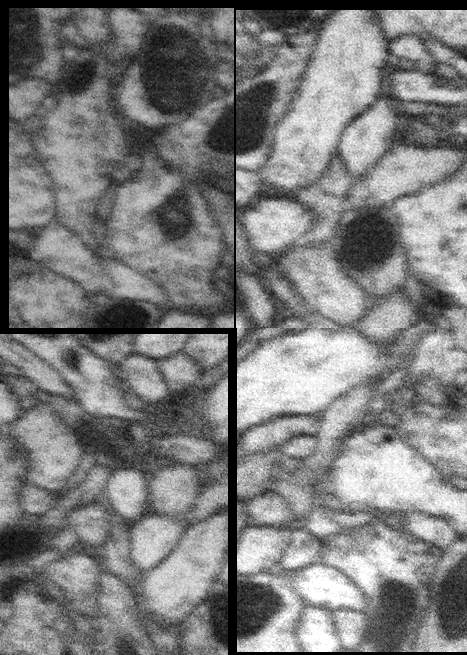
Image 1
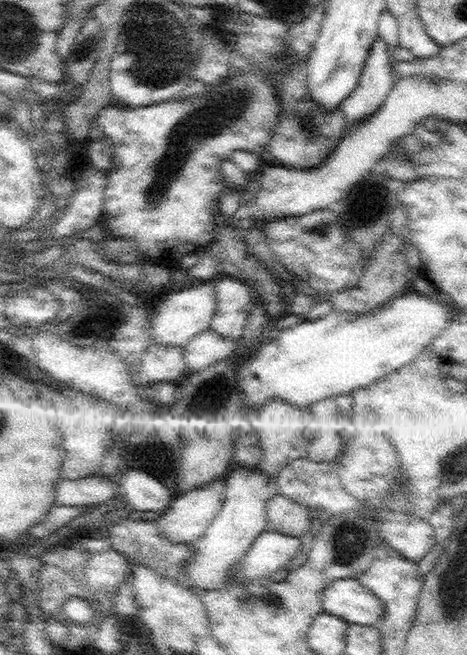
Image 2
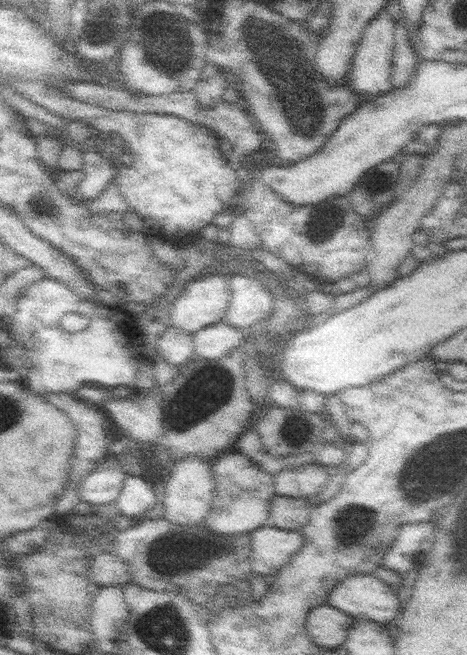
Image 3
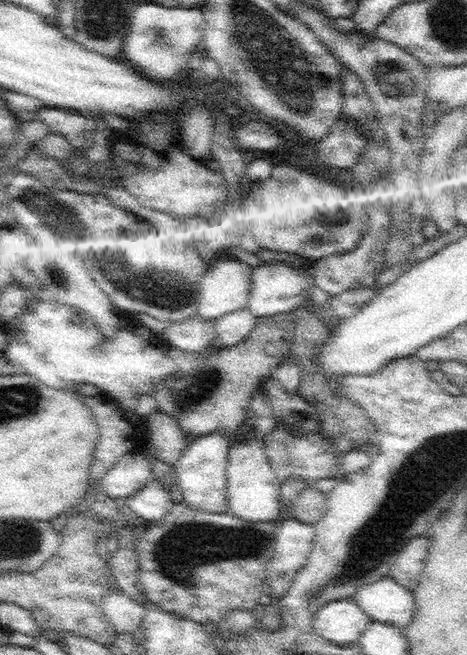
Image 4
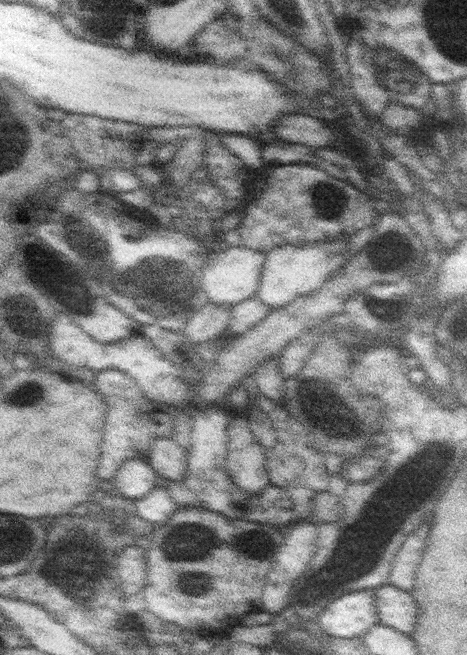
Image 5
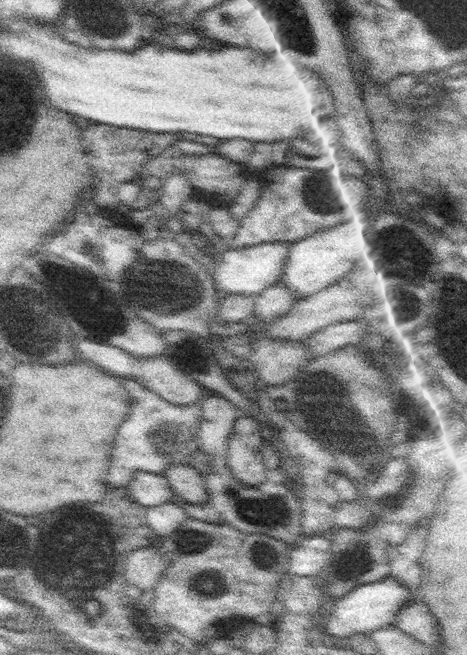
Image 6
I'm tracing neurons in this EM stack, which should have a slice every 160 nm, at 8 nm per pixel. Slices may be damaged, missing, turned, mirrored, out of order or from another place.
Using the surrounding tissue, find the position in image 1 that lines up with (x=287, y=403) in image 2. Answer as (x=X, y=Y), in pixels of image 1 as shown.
(x=295, y=401)

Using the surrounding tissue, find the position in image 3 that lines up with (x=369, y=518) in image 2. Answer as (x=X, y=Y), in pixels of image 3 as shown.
(x=365, y=514)

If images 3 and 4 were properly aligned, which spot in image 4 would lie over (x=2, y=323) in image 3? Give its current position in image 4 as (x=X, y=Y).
(x=8, y=322)

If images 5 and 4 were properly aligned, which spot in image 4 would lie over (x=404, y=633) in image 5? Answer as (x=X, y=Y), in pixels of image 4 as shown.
(x=410, y=632)

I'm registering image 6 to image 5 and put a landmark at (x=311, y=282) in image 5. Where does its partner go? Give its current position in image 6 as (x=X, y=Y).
(x=313, y=286)

